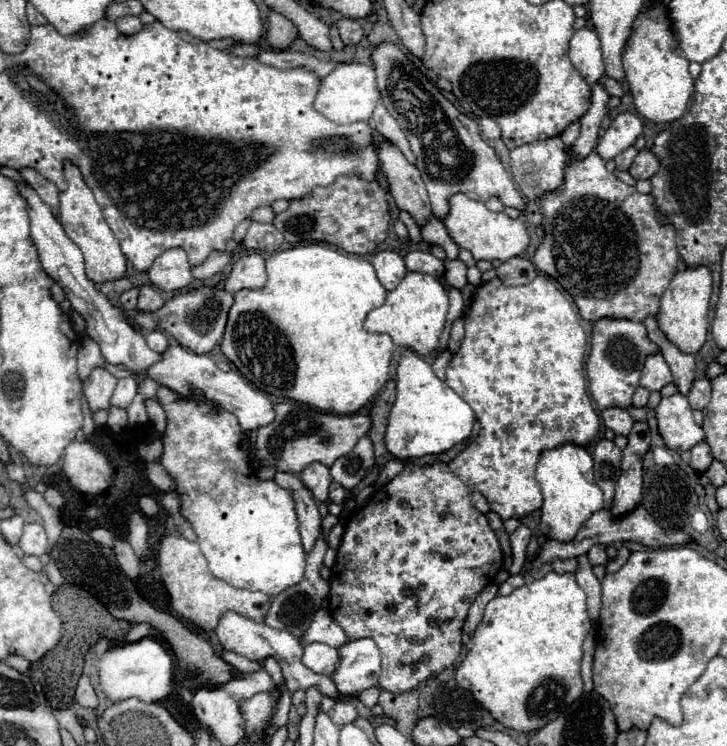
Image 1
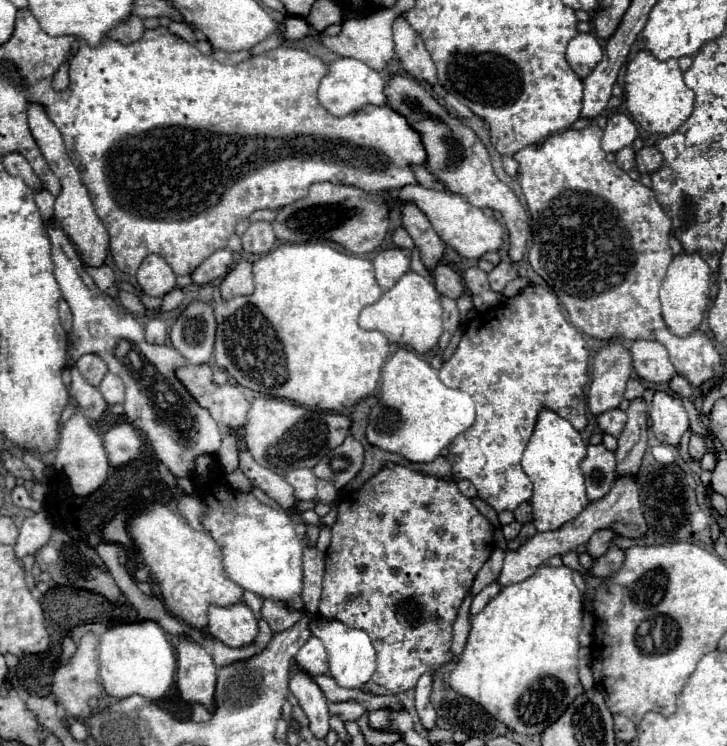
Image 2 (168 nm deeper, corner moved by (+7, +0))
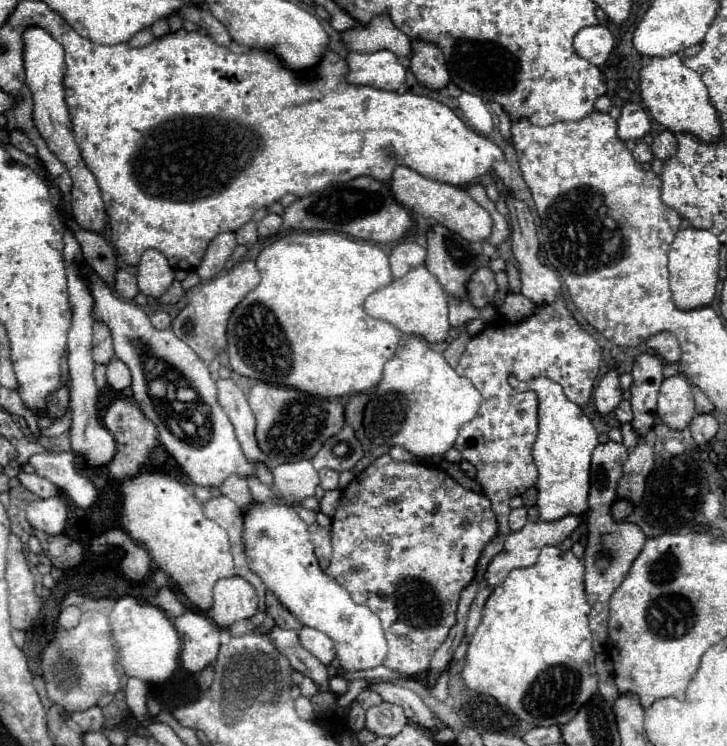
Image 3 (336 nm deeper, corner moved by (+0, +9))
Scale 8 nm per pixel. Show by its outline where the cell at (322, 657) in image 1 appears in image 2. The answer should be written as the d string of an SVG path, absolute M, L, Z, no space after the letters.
M310 638L296 654L296 664L304 668L310 676L328 672L328 654L318 638Z

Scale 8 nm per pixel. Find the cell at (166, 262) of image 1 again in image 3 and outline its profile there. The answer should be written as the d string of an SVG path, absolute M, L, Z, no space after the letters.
M147 249L141 257L137 271L139 291L147 297L161 297L171 283L173 283L173 269L169 267L167 259L159 251Z

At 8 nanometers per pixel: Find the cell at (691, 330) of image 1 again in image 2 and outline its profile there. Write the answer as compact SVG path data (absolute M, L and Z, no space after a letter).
M680 254L672 260L668 274L660 288L660 302L662 302L662 318L668 330L674 336L690 336L696 332L708 308L708 292L710 292L710 268L702 260L700 254Z

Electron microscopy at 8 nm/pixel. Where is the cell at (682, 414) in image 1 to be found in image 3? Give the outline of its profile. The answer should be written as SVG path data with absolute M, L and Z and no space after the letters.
M683 375L667 377L659 389L659 419L671 429L685 429L695 415L691 385Z

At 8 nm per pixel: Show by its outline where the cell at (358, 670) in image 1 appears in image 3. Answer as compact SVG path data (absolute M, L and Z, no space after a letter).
M271 503L251 507L245 513L243 537L249 567L303 625L323 631L333 641L341 667L347 671L361 671L383 665L387 641L379 617L367 605L357 605L351 595L319 567L307 525L293 507Z

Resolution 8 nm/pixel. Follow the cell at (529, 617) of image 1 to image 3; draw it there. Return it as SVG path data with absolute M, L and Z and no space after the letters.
M555 545L541 549L539 559L531 567L509 573L503 585L495 587L483 607L483 619L469 641L463 681L475 693L497 699L499 705L511 709L519 719L531 725L563 725L571 721L579 707L597 693L595 651L589 631L589 603L583 585L585 567L573 551L561 551Z

